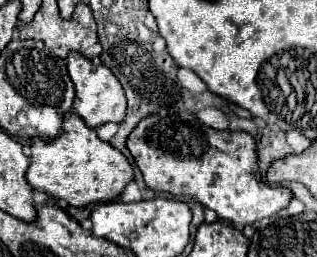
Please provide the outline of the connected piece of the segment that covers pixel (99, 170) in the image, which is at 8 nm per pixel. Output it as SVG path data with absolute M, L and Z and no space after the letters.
M69 112L63 120L63 134L53 140L33 138L31 164L27 168L27 182L31 188L67 200L71 206L83 208L91 202L109 202L117 198L123 188L133 180L129 160L109 142L97 138L95 130Z

